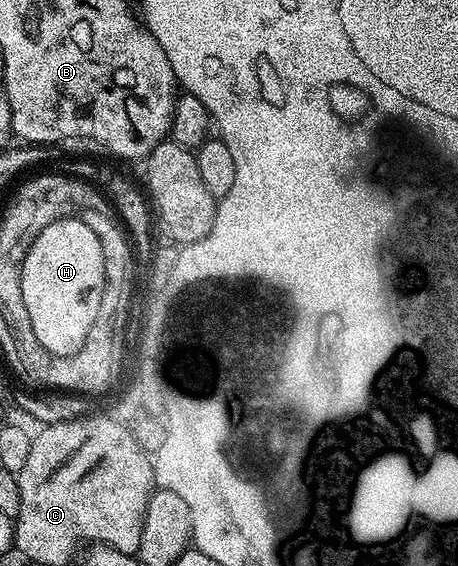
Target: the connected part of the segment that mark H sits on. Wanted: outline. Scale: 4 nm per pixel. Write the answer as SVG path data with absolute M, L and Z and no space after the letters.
M61 217L46 225L21 265L22 301L34 336L57 360L67 360L89 342L105 285L102 245L80 217Z

